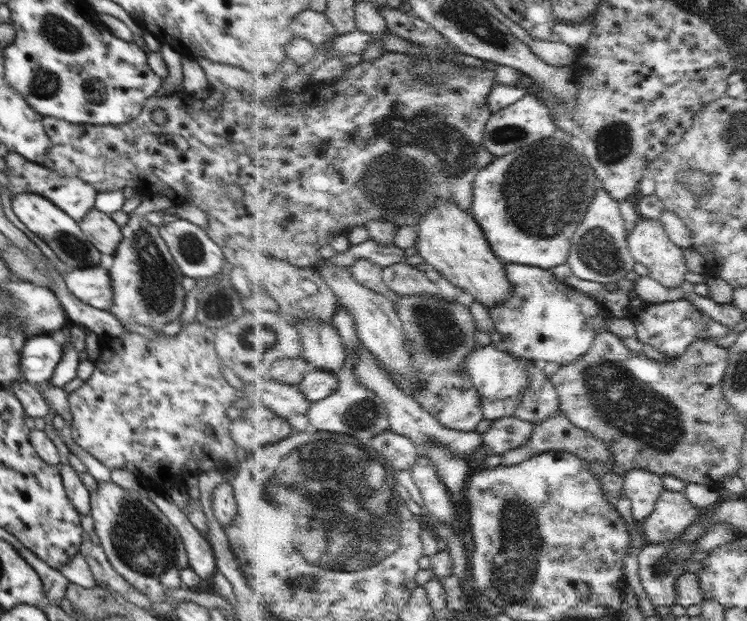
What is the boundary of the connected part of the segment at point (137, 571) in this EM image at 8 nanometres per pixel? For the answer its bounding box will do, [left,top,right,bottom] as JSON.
[89,480,189,605]

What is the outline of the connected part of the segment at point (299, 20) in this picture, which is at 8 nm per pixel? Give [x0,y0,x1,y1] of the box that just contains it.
[292,9,338,48]

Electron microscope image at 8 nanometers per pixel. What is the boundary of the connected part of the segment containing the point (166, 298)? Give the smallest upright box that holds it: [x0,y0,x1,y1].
[108,213,184,329]

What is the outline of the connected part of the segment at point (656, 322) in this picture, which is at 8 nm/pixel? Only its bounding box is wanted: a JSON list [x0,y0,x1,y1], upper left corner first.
[628,299,730,357]

